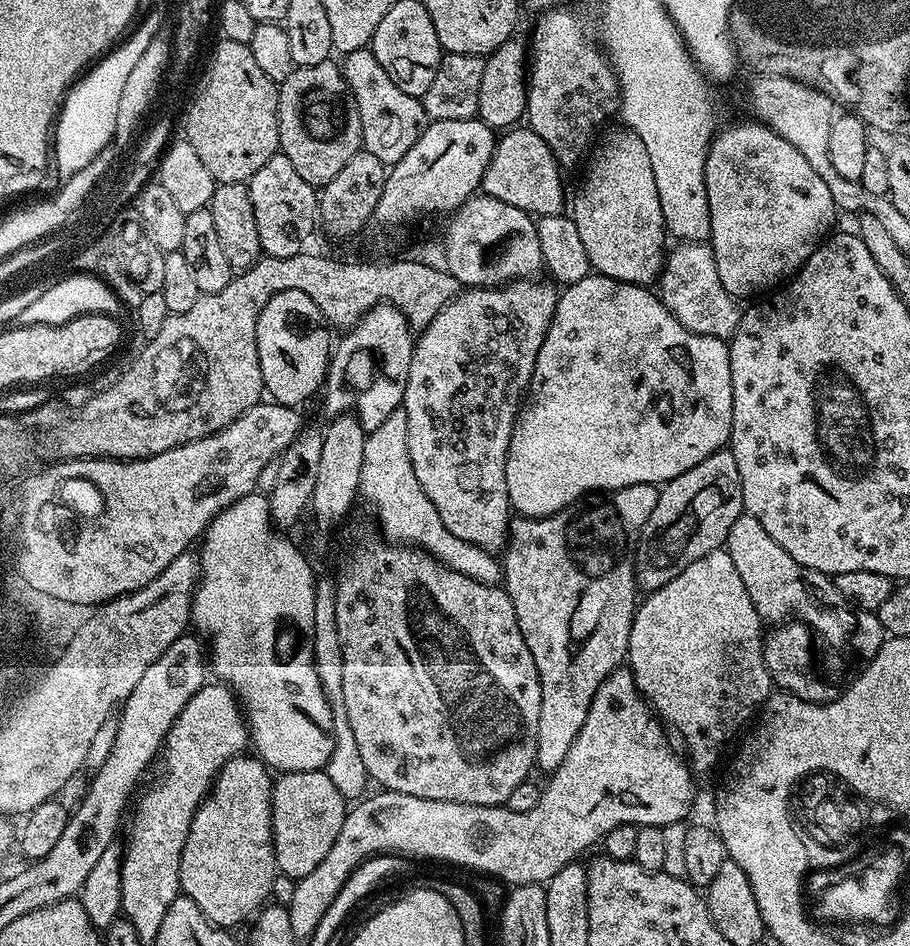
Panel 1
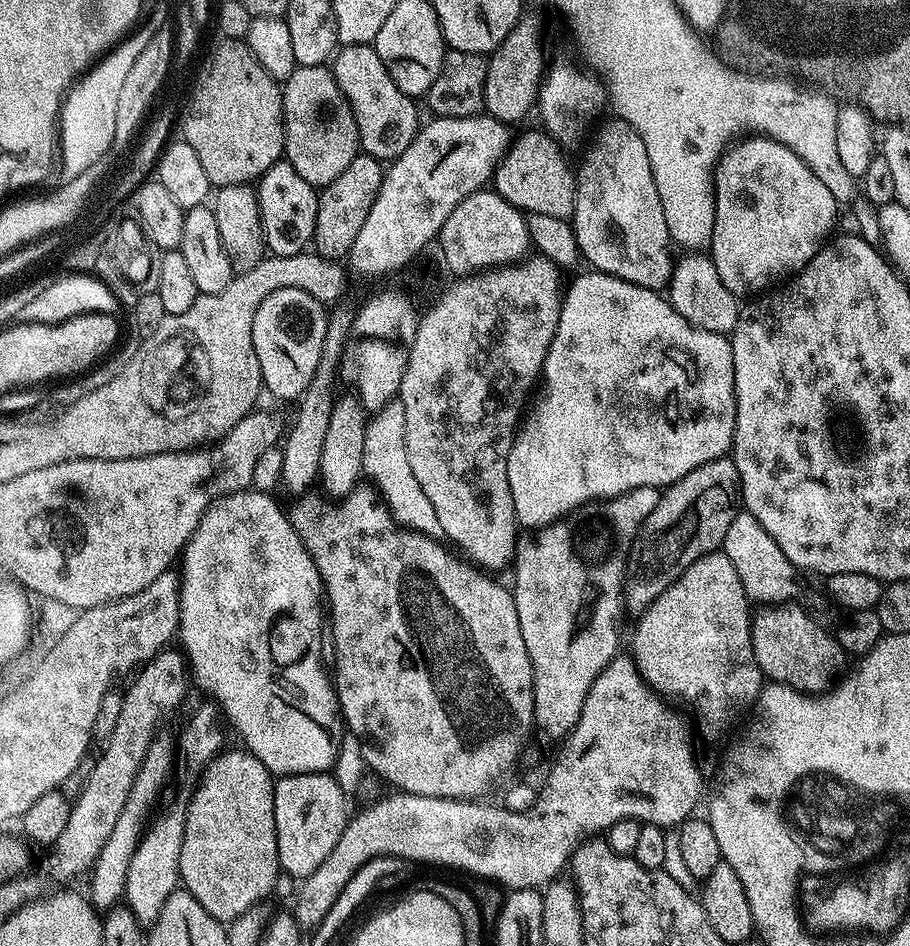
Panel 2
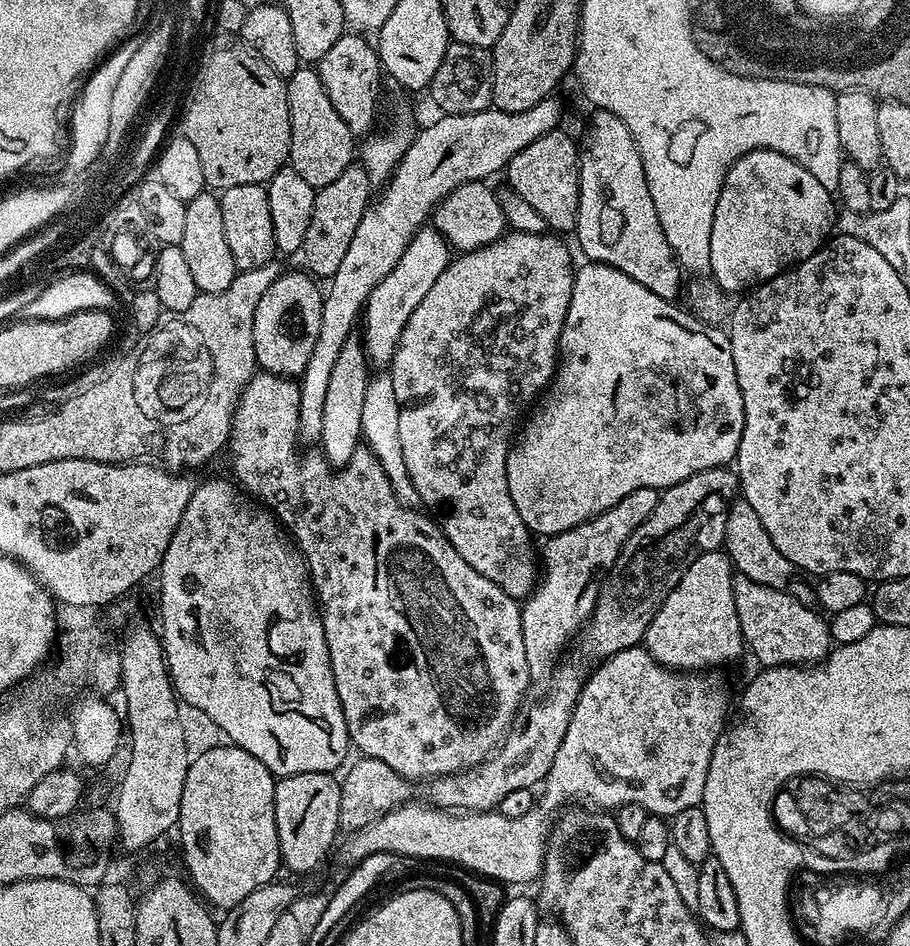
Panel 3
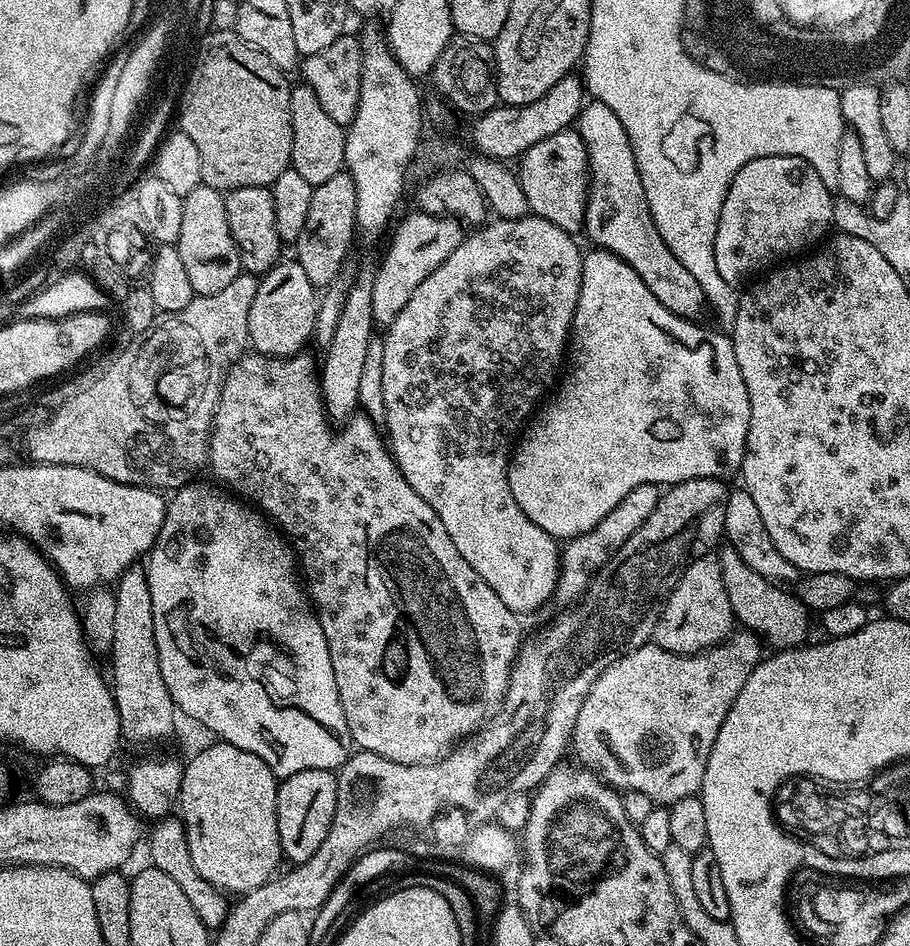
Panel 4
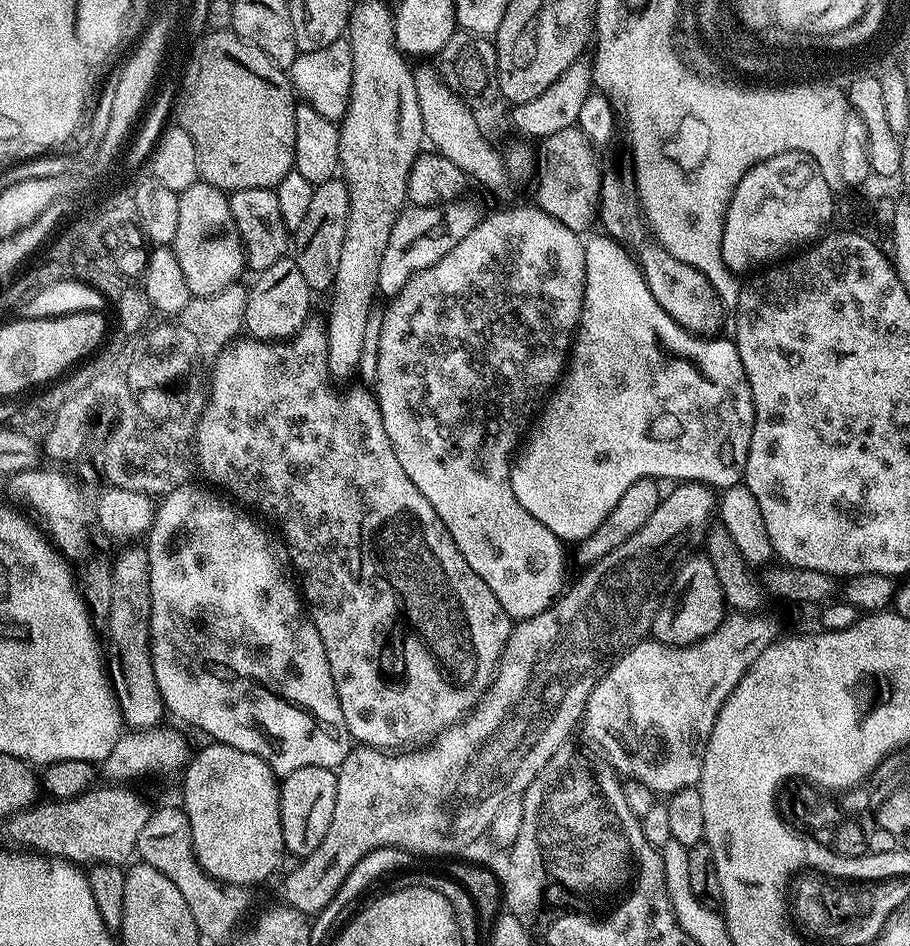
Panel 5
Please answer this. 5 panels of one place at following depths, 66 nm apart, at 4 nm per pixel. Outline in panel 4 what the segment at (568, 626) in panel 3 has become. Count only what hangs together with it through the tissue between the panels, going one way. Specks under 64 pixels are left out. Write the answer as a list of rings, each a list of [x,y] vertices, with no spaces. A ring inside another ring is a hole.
[[[643,484],[630,490],[630,494],[626,494],[626,498],[622,498],[622,502],[618,502],[618,506],[614,506],[614,510],[610,510],[610,514],[606,514],[602,522],[598,522],[598,526],[586,530],[586,534],[573,536],[563,545],[560,554],[560,577],[556,580],[555,603],[568,606],[584,595],[594,573],[603,564],[610,562],[610,558],[614,558],[614,554],[622,550],[622,546],[631,538],[634,530],[641,528],[646,518],[654,514],[654,506],[658,506],[661,495],[661,489],[654,484]]]

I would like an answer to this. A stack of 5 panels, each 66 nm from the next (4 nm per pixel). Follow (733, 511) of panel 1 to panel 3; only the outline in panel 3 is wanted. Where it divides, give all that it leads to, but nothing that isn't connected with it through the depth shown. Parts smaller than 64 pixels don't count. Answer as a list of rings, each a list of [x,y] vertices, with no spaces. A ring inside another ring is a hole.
[[[725,466],[702,470],[682,482],[671,484],[670,487],[660,492],[660,501],[658,506],[654,506],[654,514],[650,514],[650,518],[646,518],[646,522],[642,522],[642,526],[638,526],[634,534],[630,534],[626,546],[622,546],[622,554],[618,554],[616,565],[608,571],[600,584],[600,595],[596,597],[592,617],[580,629],[563,659],[557,663],[546,684],[548,693],[537,704],[530,705],[529,703],[517,715],[514,727],[505,736],[503,744],[487,760],[476,765],[475,768],[469,768],[467,772],[457,772],[454,776],[441,776],[427,785],[429,796],[427,799],[435,807],[441,810],[490,812],[499,809],[502,798],[506,798],[510,790],[535,789],[543,781],[550,766],[554,766],[554,754],[558,754],[558,746],[562,746],[562,738],[568,729],[572,711],[588,677],[608,657],[627,648],[637,647],[643,641],[654,614],[658,614],[662,602],[666,602],[670,590],[678,586],[682,574],[691,566],[698,553],[715,552],[723,545],[728,508],[733,500],[737,499],[739,491],[740,477],[731,467]]]

